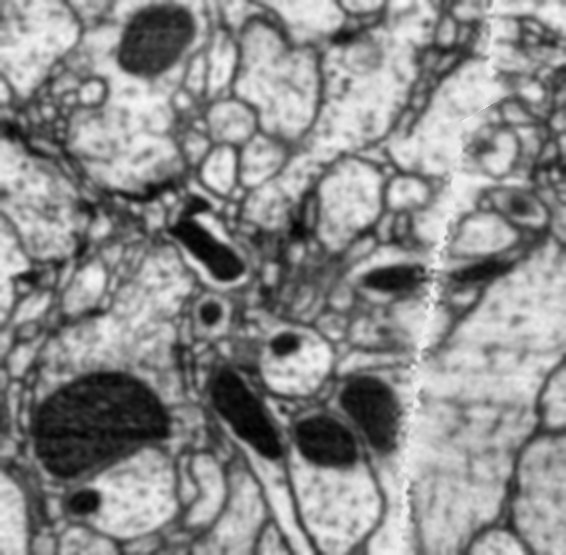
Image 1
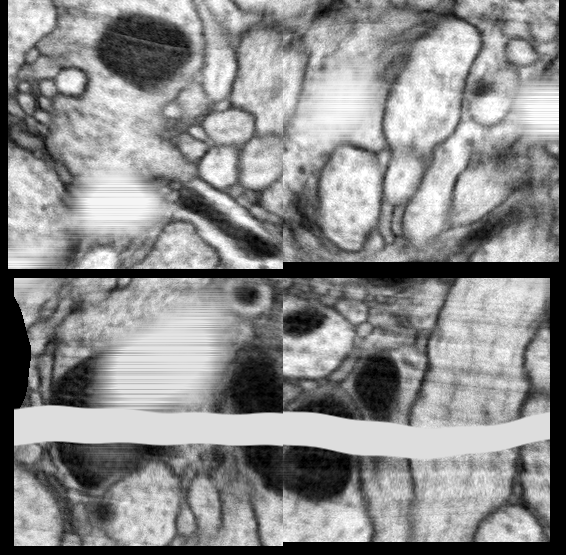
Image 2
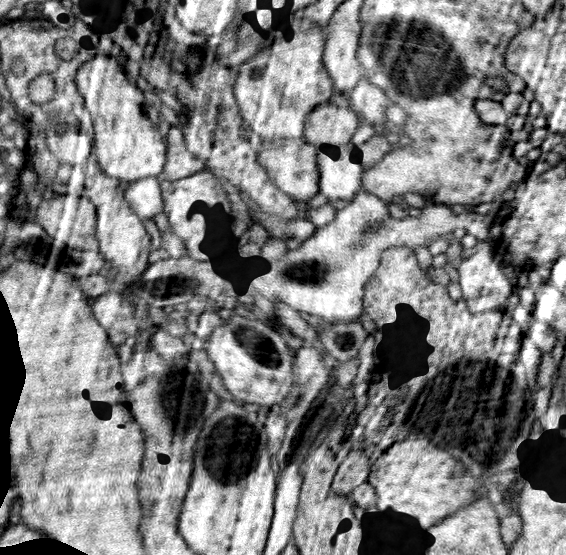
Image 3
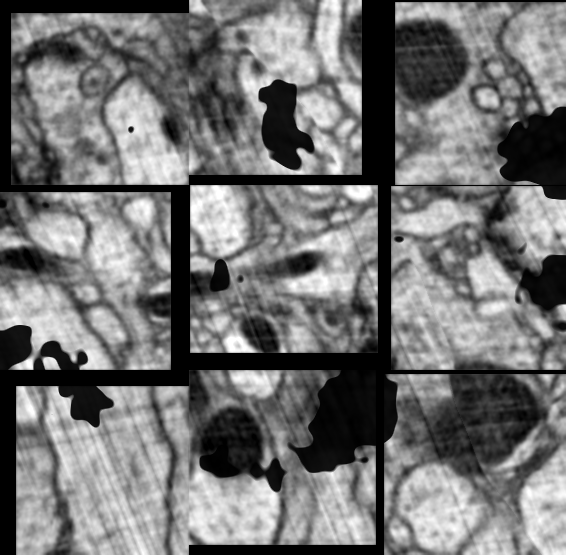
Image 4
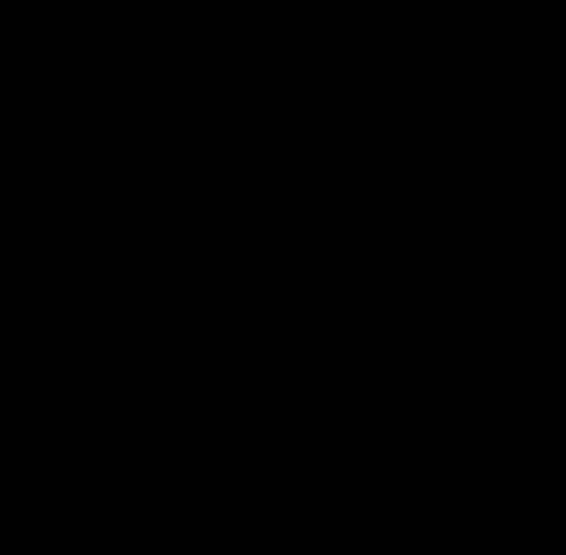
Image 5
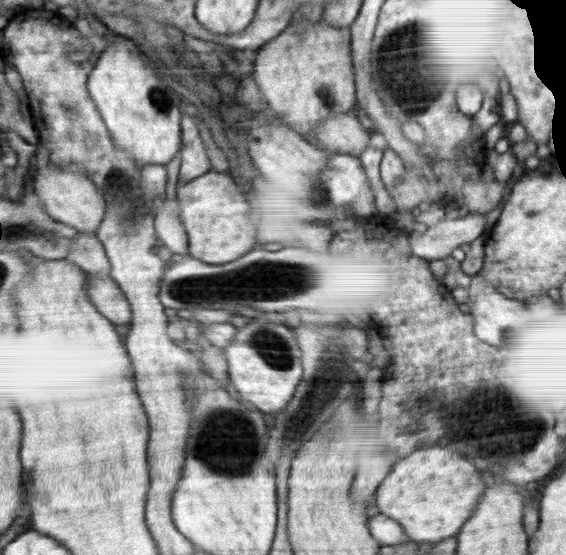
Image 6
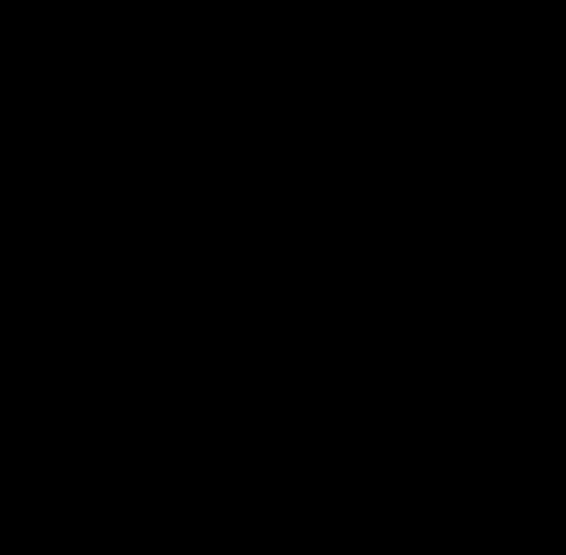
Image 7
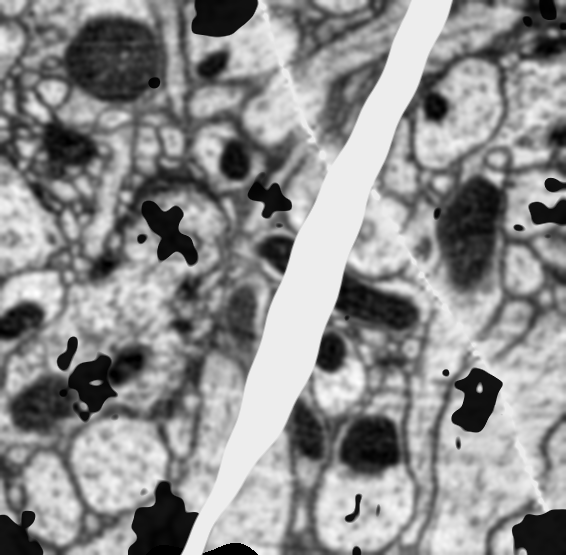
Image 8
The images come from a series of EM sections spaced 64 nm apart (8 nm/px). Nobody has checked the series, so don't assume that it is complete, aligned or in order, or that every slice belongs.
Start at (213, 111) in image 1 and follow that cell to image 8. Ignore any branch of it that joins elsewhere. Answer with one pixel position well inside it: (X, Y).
(209, 101)

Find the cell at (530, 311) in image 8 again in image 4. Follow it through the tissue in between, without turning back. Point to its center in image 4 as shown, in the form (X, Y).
(100, 318)

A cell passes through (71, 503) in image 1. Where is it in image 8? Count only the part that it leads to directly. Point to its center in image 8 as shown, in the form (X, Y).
(116, 460)

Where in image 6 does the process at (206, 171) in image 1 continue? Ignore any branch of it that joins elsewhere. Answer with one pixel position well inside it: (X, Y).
(345, 182)

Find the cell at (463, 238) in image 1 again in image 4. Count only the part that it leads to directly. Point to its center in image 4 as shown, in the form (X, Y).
(61, 234)

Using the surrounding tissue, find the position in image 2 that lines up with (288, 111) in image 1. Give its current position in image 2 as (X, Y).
(282, 114)

